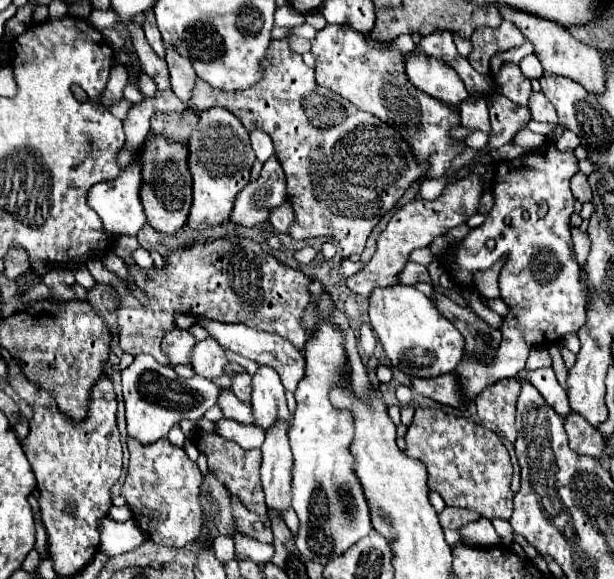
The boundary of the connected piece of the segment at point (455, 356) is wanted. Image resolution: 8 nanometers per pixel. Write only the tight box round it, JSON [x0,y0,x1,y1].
[369,286,465,378]

